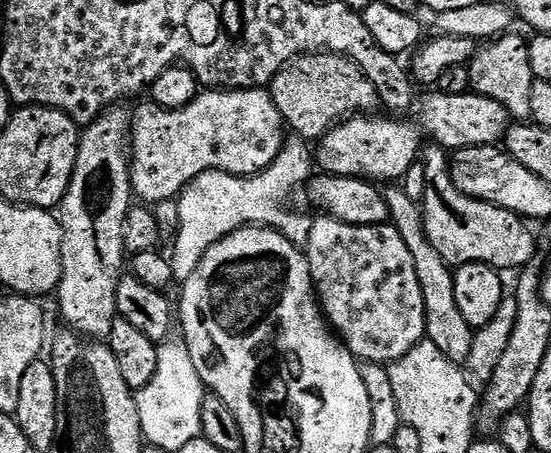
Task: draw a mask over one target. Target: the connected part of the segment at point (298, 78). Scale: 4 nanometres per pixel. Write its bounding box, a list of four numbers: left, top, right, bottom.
[268,52,380,142]

